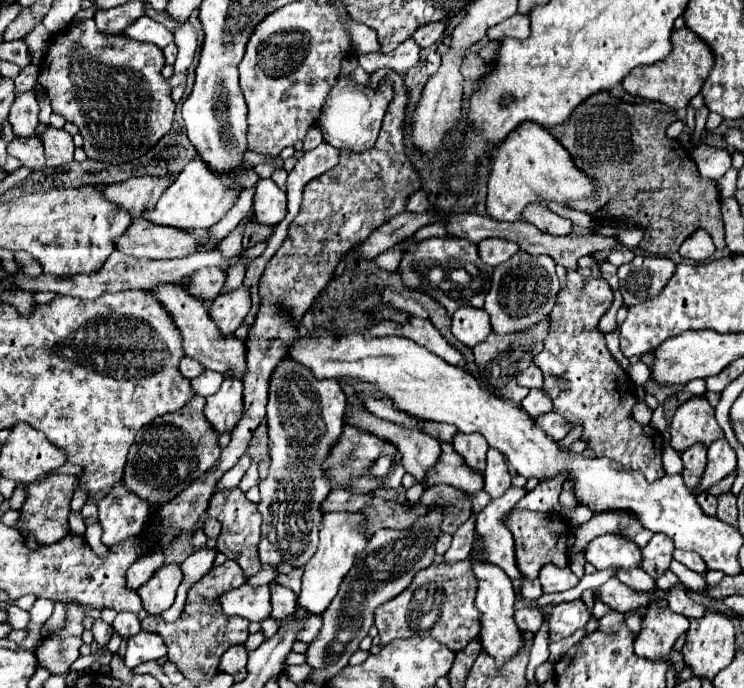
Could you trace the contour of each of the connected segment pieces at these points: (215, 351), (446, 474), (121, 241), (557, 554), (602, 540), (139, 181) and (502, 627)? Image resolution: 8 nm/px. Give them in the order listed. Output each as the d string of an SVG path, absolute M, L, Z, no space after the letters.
M159 283L159 285L155 285L151 289L151 293L167 309L167 313L173 319L173 323L181 331L181 335L183 335L183 351L185 351L187 357L199 361L205 369L219 371L219 373L223 373L227 369L233 369L239 379L243 377L245 355L247 355L245 343L241 339L237 339L237 337L219 335L219 329L215 329L207 309L203 307L203 303L199 303L199 299L191 297L179 283Z
M439 441L439 443L441 443L439 461L435 463L433 469L429 469L425 473L423 489L445 483L445 485L451 485L451 487L465 491L467 495L481 491L483 489L483 477L479 473L471 473L471 469L467 469L463 457L457 455L457 451L453 449L451 443L445 443L445 441Z
M135 219L129 229L113 243L115 249L127 255L149 259L177 259L197 251L197 241L189 233L151 225L151 221L145 219Z
M513 509L509 515L509 521L505 521L507 529L513 533L515 539L515 559L517 559L517 569L523 579L535 579L541 571L543 565L557 565L557 567L567 567L567 533L571 531L569 523L561 521L557 515L551 513L539 513L539 511L523 511L523 509Z
M607 533L603 537L595 537L585 547L585 559L593 563L597 569L615 567L615 569L631 569L637 567L641 557L641 549L623 535Z
M177 173L165 177L131 177L123 183L105 187L105 197L115 205L131 211L133 217L141 217L143 209L151 209L161 193L177 179Z
M473 565L473 573L479 579L479 589L477 589L477 599L475 599L475 607L481 611L479 639L481 639L483 651L491 655L495 659L495 667L501 669L523 647L523 633L519 631L513 619L513 613L515 613L513 585L511 585L511 579L497 565Z

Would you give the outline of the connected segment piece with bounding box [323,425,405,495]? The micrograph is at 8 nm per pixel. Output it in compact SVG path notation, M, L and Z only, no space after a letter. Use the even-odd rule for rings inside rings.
M345 425L343 427L343 433L341 433L341 437L339 437L339 441L335 443L335 447L331 449L331 453L329 453L329 457L327 457L327 461L323 463L323 469L327 471L327 477L329 477L329 481L331 481L331 487L335 487L335 485L339 485L341 489L347 489L347 491L351 491L351 493L373 493L375 489L397 489L399 485L401 485L401 479L403 479L403 475L405 475L405 471L403 471L403 467L399 465L399 453L395 453L395 447L393 445L387 445L385 441L379 441L377 437L371 437L369 433L361 433L359 429L355 429L355 427L349 427L349 425ZM381 455L391 455L393 457L393 473L389 475L389 479L387 479L387 483L381 483L381 481L377 481L377 479L371 479L369 477L369 467L375 463L375 459L379 459Z

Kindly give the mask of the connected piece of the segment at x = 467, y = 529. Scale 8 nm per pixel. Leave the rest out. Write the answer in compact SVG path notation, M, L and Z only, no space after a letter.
M475 515L469 517L455 533L453 533L453 543L449 547L449 551L445 553L445 561L461 561L467 559L471 553L471 545L473 545L473 535L475 533Z

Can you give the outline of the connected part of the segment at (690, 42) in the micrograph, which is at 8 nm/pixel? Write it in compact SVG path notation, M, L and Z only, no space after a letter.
M687 27L673 31L671 39L673 39L671 55L667 59L663 59L661 63L653 63L647 67L635 67L633 71L629 71L627 77L623 79L623 89L631 95L639 95L639 97L645 97L651 101L661 101L661 103L669 105L671 109L683 109L701 91L703 83L707 81L707 77L711 73L715 57L713 57L713 51L709 49L709 45L705 41L701 41L701 37Z

